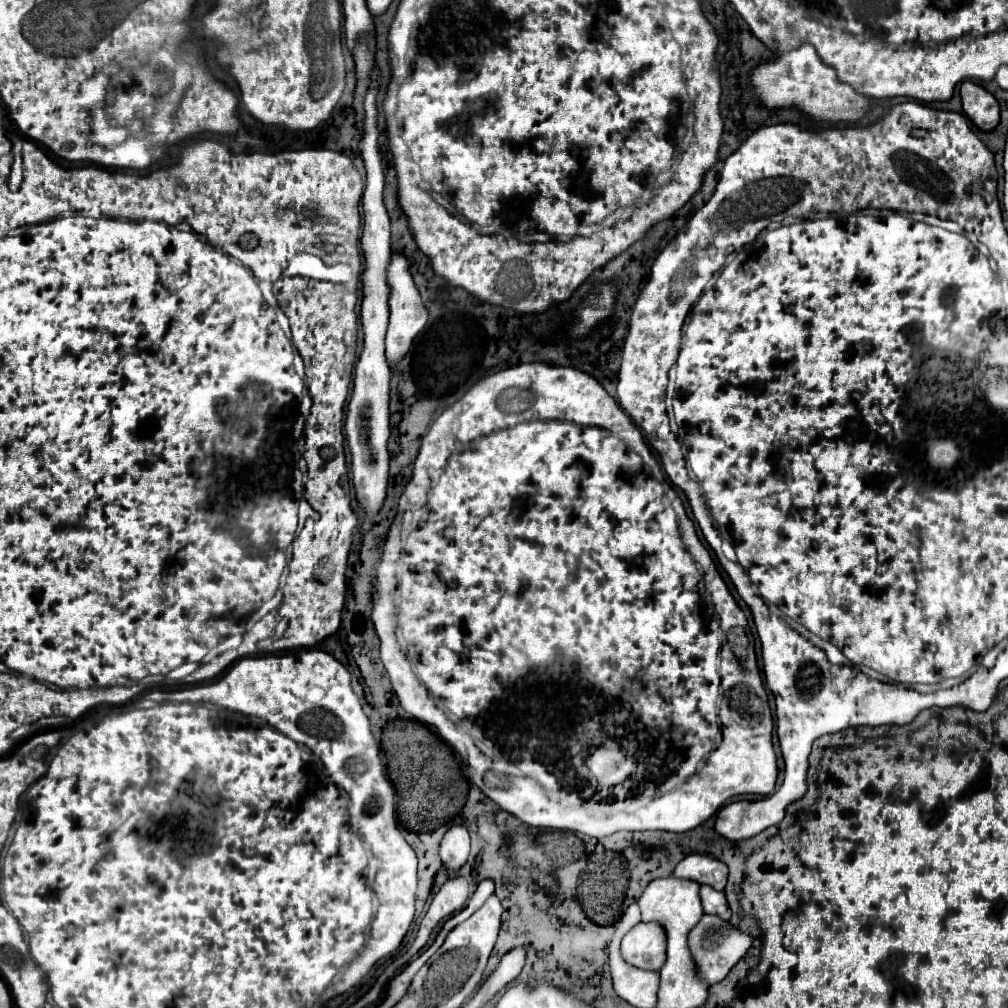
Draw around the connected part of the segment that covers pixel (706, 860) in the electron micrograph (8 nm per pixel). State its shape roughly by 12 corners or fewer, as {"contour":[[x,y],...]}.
{"contour":[[689,854],[673,876],[725,890],[727,866],[707,854]]}

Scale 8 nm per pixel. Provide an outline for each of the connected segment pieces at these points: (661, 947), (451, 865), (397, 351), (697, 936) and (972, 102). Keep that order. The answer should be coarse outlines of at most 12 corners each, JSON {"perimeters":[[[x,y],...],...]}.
{"perimeters":[[[639,922],[621,940],[627,964],[659,972],[665,936]],[[453,826],[441,842],[441,864],[457,872],[469,858],[469,832]],[[393,250],[387,264],[387,362],[397,364],[427,322],[427,308]],[[705,914],[689,932],[697,974],[721,982],[749,934]],[[961,84],[963,112],[979,130],[999,124],[999,104],[983,86]]]}

